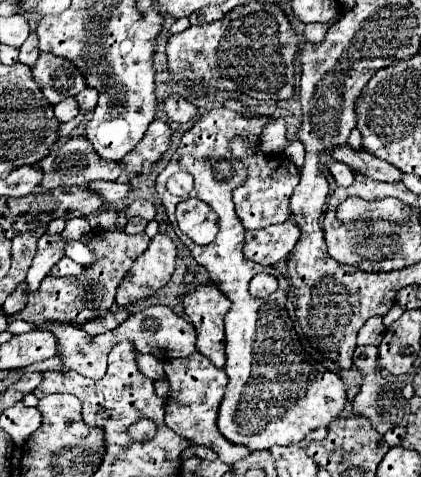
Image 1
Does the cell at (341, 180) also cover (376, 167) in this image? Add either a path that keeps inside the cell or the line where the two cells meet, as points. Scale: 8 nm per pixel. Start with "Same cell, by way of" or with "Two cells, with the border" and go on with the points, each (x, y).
Two cells, with the border (332, 160), (347, 164), (355, 173)

